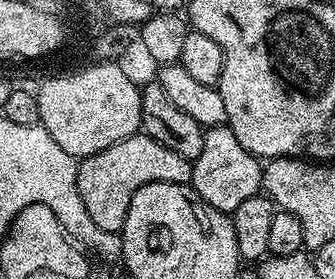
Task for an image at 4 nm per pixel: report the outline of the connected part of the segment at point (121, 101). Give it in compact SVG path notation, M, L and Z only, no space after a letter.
M91 62L80 72L55 76L37 88L39 124L70 156L92 156L113 142L136 135L140 131L141 88L130 81L115 62Z

